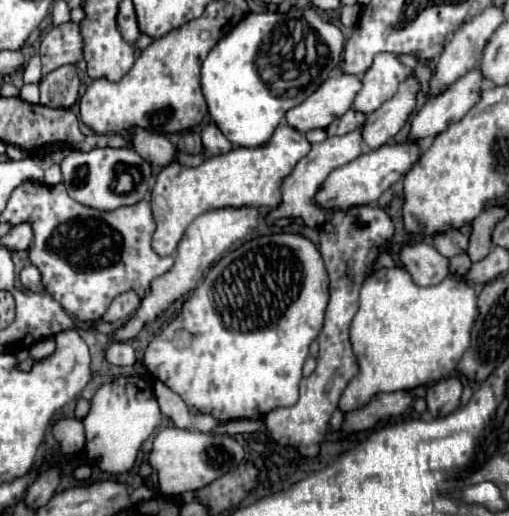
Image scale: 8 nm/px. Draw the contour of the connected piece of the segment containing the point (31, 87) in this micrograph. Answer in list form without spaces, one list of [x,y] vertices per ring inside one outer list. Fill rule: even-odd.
[[[23,84],[19,96],[29,104],[39,104],[39,84]]]

